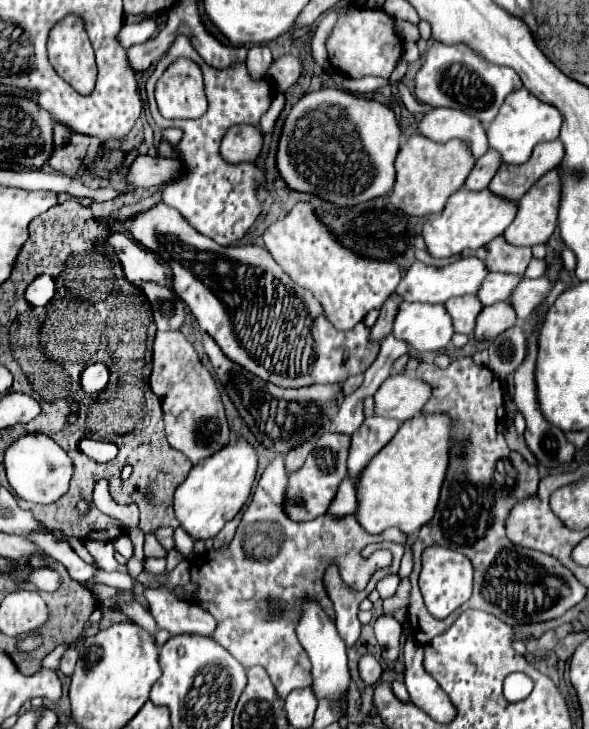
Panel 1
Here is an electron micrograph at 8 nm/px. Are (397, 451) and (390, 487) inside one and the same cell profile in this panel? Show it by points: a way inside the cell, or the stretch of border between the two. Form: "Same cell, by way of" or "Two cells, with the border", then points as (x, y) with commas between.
Same cell, by way of (396, 469)

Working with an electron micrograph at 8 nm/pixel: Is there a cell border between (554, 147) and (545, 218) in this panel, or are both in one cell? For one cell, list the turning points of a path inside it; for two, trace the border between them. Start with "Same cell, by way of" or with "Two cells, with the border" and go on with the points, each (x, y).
Two cells, with the border (516, 203), (517, 200), (520, 200), (528, 193), (537, 183), (537, 180), (540, 180), (547, 172), (558, 169)

